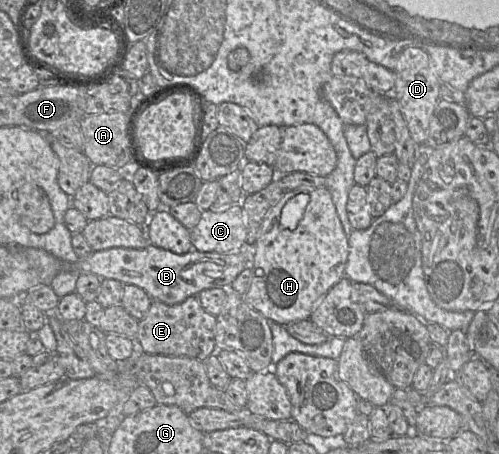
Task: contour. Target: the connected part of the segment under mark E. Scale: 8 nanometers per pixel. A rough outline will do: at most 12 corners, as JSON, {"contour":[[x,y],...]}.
{"contour":[[197,296],[153,300],[138,321],[147,354],[204,362],[217,351],[216,317]]}

